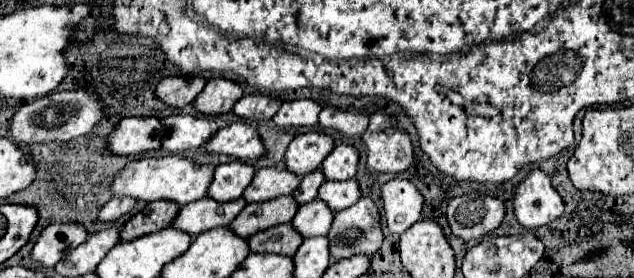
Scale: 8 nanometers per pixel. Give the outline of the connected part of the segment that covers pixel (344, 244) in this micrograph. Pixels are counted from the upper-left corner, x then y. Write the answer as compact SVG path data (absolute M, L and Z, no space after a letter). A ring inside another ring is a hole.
M362 197L356 205L338 211L328 239L332 261L352 255L374 255L384 239L376 203L370 197Z

